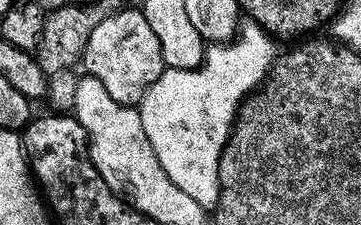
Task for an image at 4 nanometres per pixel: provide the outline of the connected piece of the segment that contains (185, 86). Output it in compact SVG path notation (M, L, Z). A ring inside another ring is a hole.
M250 21L244 22L234 41L208 46L199 66L191 69L167 67L163 70L161 77L157 77L157 81L143 92L143 100L137 104L145 134L169 180L182 192L189 193L203 208L214 209L219 203L219 158L231 136L231 128L235 126L239 104L262 84L277 58L275 43L276 40L262 27Z

